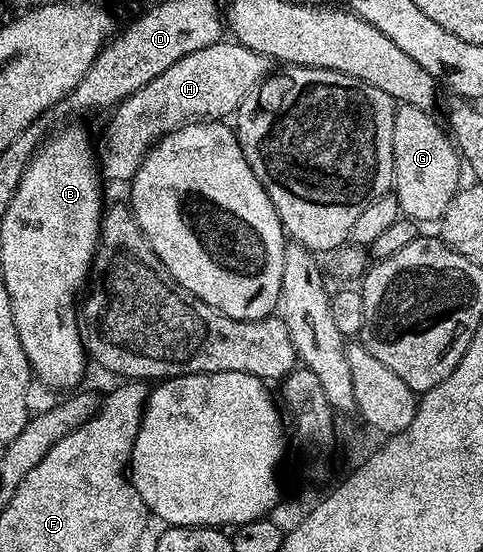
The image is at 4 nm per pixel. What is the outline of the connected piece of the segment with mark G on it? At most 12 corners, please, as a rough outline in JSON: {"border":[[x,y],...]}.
{"border":[[410,104],[393,113],[402,217],[440,221],[463,184],[446,129]]}

